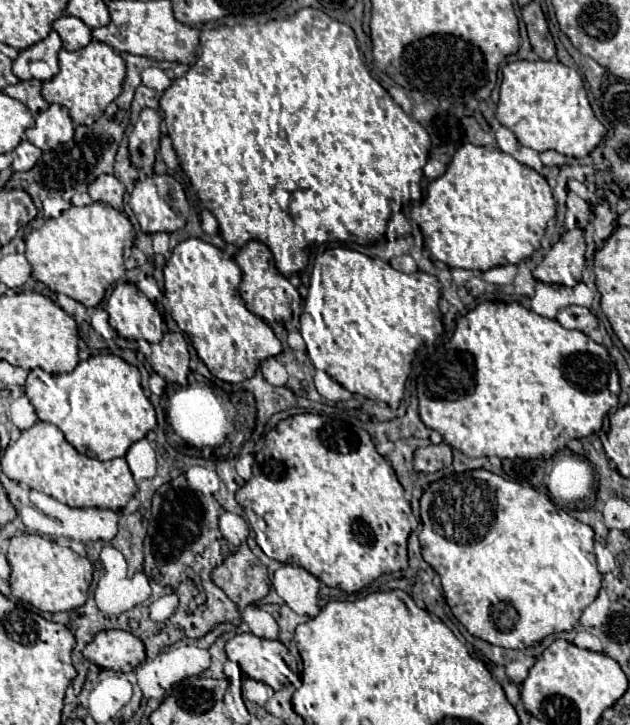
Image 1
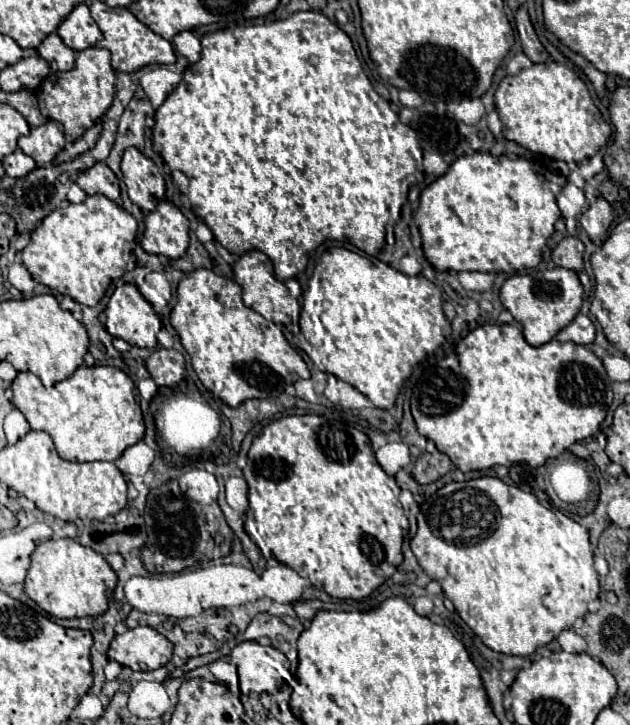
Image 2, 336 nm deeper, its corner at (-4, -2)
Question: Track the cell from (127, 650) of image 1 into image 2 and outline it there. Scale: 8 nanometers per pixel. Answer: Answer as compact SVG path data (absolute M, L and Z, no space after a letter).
M138 626L112 640L108 658L132 670L152 672L172 658L172 650L174 646L166 636L150 626Z

